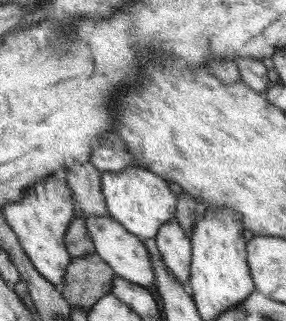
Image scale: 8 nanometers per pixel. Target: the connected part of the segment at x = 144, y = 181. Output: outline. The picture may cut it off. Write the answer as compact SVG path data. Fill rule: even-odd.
M130 166L121 172L102 173L103 196L106 198L108 213L119 221L129 232L146 240L158 235L159 229L175 217L178 197L168 187L168 181L151 170Z

